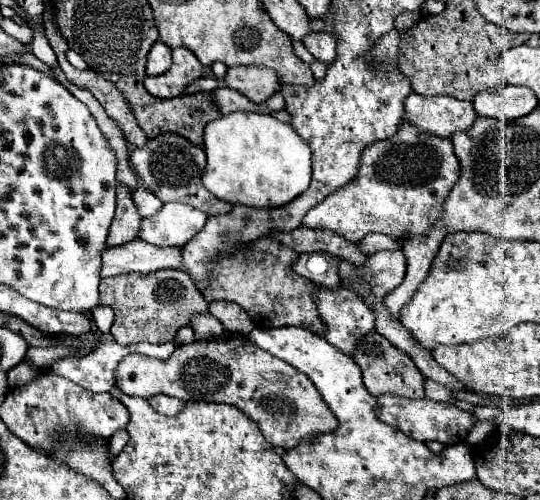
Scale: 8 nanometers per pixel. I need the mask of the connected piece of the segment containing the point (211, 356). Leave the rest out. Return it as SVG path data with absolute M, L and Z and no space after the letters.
M225 335L211 341L179 345L171 359L155 361L143 355L127 355L117 367L119 389L135 397L153 397L165 393L183 401L215 401L239 407L259 423L271 445L291 449L301 439L337 429L337 417L317 393L313 381L287 361L273 357L257 347L249 337Z

